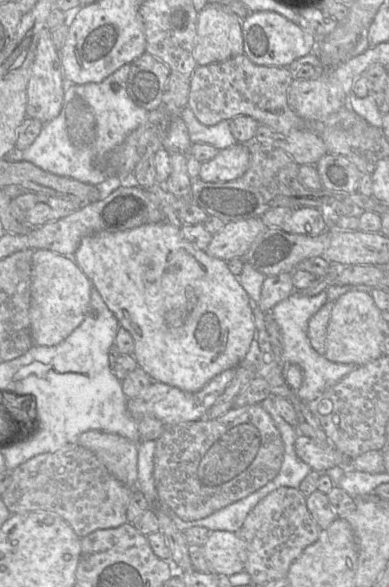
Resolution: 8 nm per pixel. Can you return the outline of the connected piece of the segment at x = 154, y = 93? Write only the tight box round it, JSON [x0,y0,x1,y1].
[127,52,171,112]

